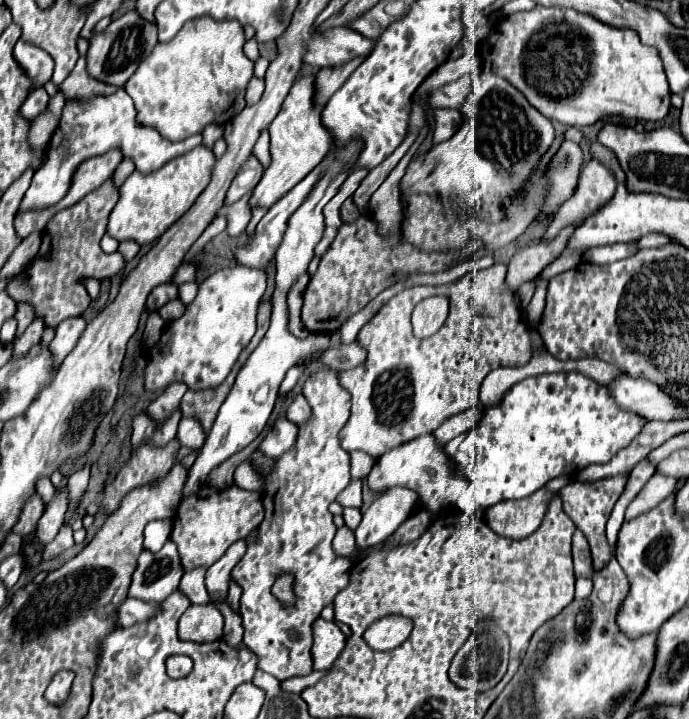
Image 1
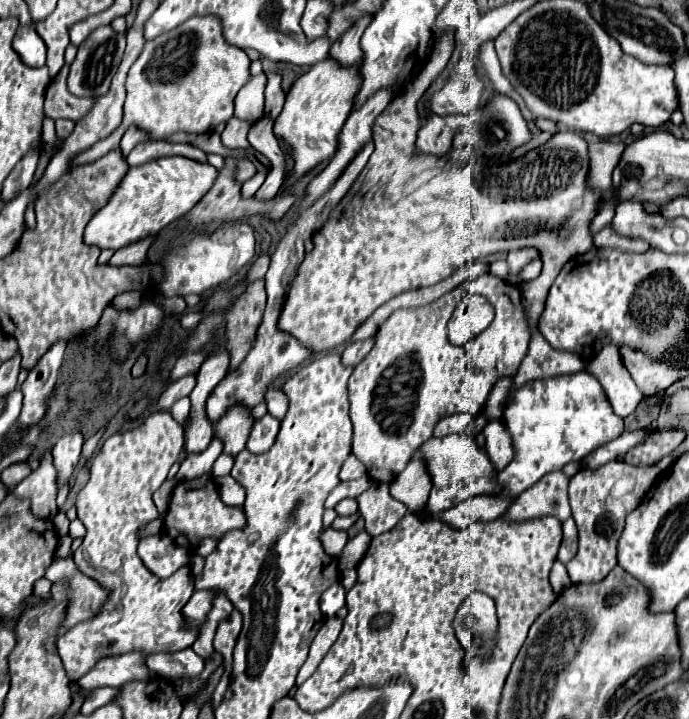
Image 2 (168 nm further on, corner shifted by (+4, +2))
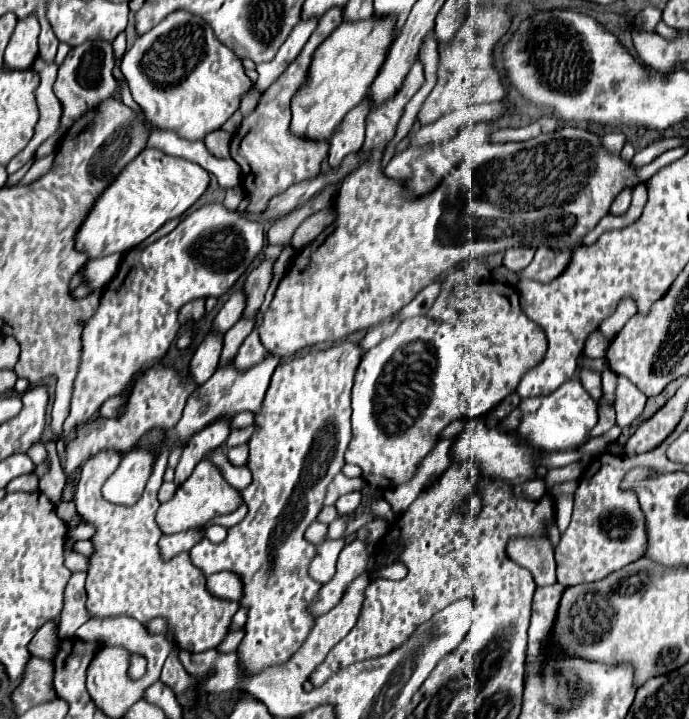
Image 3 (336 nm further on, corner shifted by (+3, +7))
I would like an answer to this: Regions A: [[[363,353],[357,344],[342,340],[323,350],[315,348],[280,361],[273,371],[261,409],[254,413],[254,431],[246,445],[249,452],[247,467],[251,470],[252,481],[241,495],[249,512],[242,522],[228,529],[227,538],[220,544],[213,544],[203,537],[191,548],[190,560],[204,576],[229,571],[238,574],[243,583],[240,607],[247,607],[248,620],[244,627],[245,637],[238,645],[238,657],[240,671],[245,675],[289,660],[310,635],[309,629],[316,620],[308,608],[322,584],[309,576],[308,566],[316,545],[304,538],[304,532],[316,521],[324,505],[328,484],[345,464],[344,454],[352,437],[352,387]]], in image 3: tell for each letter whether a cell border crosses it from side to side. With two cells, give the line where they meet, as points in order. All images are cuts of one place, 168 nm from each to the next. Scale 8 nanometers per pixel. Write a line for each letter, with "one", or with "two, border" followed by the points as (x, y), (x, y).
A: one

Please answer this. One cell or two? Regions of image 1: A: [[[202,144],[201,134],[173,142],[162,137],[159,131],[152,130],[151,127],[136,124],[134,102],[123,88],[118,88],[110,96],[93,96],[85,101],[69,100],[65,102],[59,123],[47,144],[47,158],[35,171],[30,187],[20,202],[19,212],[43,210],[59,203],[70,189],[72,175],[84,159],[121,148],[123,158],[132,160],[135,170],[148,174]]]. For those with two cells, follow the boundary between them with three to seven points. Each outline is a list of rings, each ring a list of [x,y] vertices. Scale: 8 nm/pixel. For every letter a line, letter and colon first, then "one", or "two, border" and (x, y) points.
A: one

